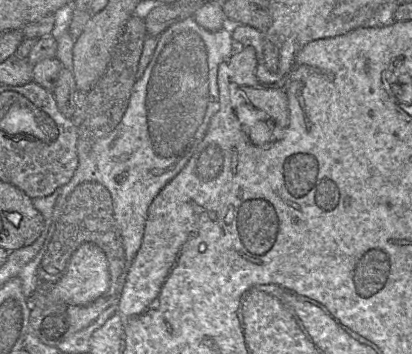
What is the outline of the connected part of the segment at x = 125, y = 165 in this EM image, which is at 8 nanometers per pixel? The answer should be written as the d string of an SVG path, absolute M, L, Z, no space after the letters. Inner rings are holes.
M192 17L172 24L159 35L144 74L132 88L120 123L111 133L93 144L86 158L78 160L72 178L60 188L53 224L46 239L36 256L18 275L26 298L30 298L37 290L37 269L51 242L66 199L83 182L98 182L109 191L128 271L142 243L149 206L187 164L219 109L217 71L221 63L231 58L231 46L229 31L221 29L210 32L199 26Z

